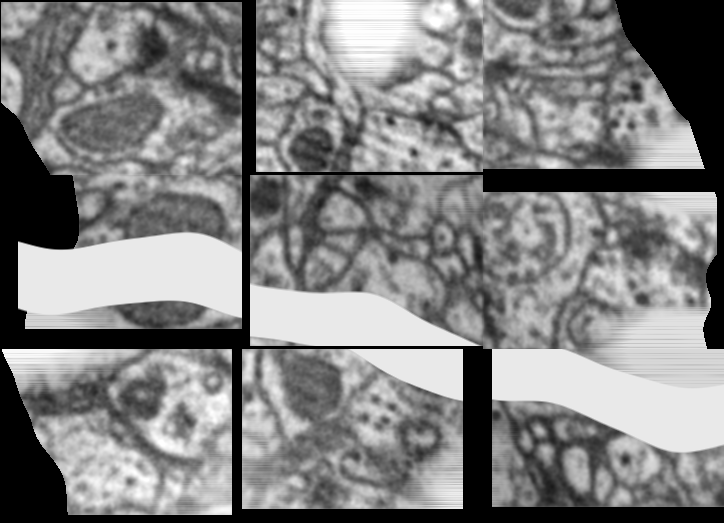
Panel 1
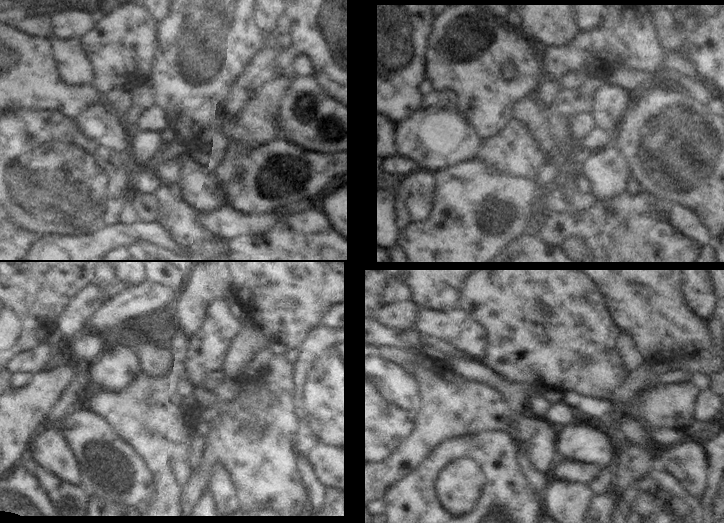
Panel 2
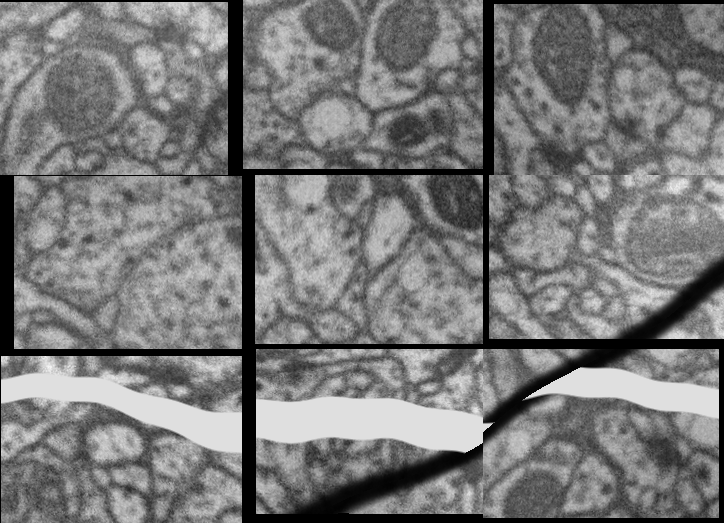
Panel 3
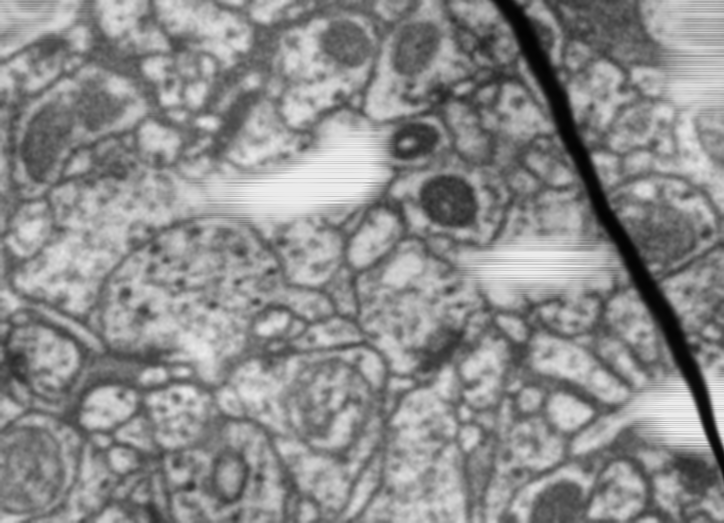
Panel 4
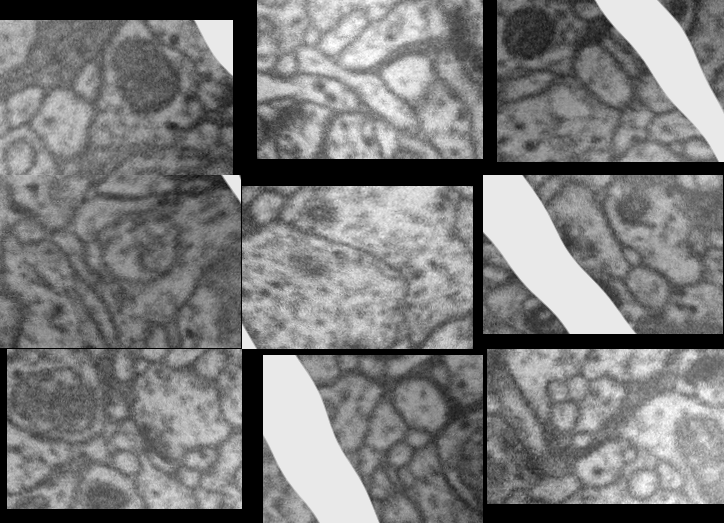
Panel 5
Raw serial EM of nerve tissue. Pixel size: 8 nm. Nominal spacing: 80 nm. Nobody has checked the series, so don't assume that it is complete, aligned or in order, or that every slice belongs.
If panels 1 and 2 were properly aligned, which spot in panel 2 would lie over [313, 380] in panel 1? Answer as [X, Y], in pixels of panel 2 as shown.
[490, 212]

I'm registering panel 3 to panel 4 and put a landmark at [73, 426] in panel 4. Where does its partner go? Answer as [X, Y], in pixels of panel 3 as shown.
[78, 461]

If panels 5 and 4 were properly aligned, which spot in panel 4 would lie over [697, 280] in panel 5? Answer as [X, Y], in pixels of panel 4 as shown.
[293, 125]

